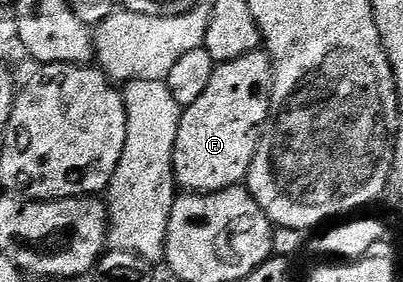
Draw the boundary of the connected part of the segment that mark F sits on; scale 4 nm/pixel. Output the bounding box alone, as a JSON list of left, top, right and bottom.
[175,50,273,193]

